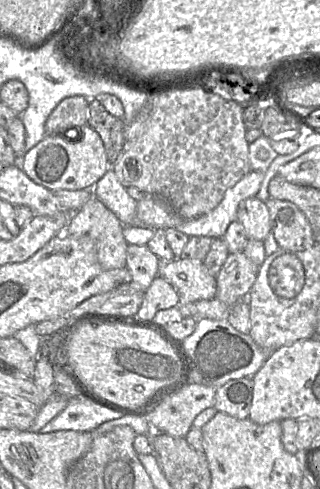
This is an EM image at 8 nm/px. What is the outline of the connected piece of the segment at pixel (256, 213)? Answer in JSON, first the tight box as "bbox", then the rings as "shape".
{"bbox":[237,196,272,241],"shape":[[[256,196],[240,202],[237,219],[244,226],[248,240],[264,241],[272,231],[270,212],[266,202]]]}

